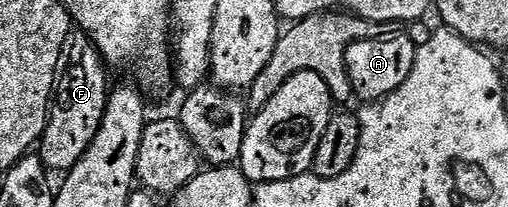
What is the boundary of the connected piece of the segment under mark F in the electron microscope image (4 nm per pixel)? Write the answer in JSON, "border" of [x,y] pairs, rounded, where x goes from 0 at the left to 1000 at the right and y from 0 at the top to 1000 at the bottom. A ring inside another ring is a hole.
{"border":[[[144,159],[126,222],[122,319],[110,367],[106,473],[94,541],[94,599],[79,657],[79,768],[102,826],[130,836],[177,720],[193,623],[201,604],[205,531],[213,522],[217,396],[197,242],[163,159]]]}

